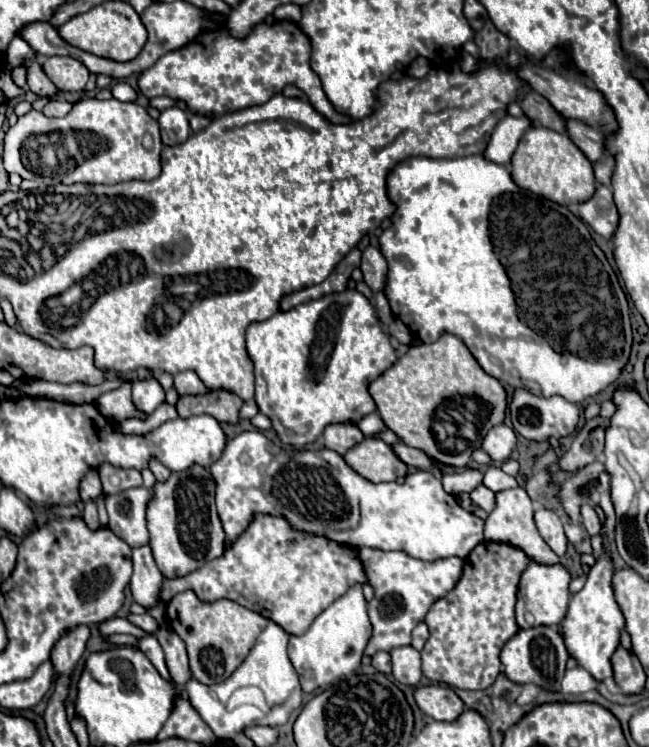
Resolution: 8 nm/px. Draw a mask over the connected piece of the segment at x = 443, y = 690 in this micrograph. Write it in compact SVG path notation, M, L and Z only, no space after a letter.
M423 686L415 690L417 706L433 720L453 722L465 710L463 700L449 686Z

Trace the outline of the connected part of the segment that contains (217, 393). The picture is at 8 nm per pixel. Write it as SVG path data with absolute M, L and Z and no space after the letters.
M209 390L197 396L181 396L177 402L177 412L183 418L195 414L211 414L223 424L235 424L239 420L241 398L227 390Z

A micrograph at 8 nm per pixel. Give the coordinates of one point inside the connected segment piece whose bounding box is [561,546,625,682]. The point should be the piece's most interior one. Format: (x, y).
(591, 630)

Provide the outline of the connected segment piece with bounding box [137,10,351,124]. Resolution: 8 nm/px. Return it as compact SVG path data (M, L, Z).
M209 10L203 12L217 20L217 28L201 30L189 44L179 50L167 52L151 68L143 70L137 78L137 92L141 96L167 96L185 102L189 114L219 118L233 110L259 106L261 102L267 102L273 94L279 94L287 84L295 84L307 94L315 110L321 112L327 120L331 120L333 124L351 122L347 116L339 114L325 98L321 80L309 66L311 42L307 34L297 26L297 22L261 22L255 24L245 38L235 38L229 34L225 14Z

